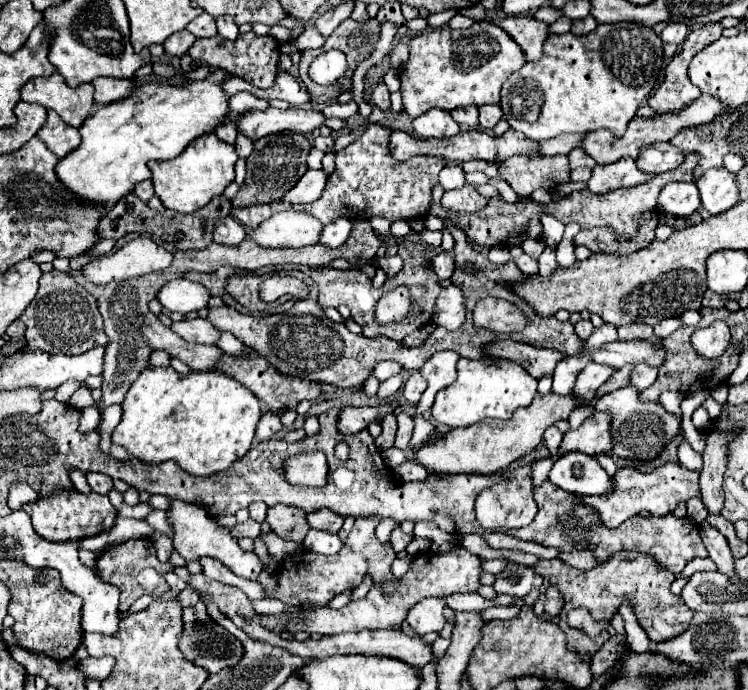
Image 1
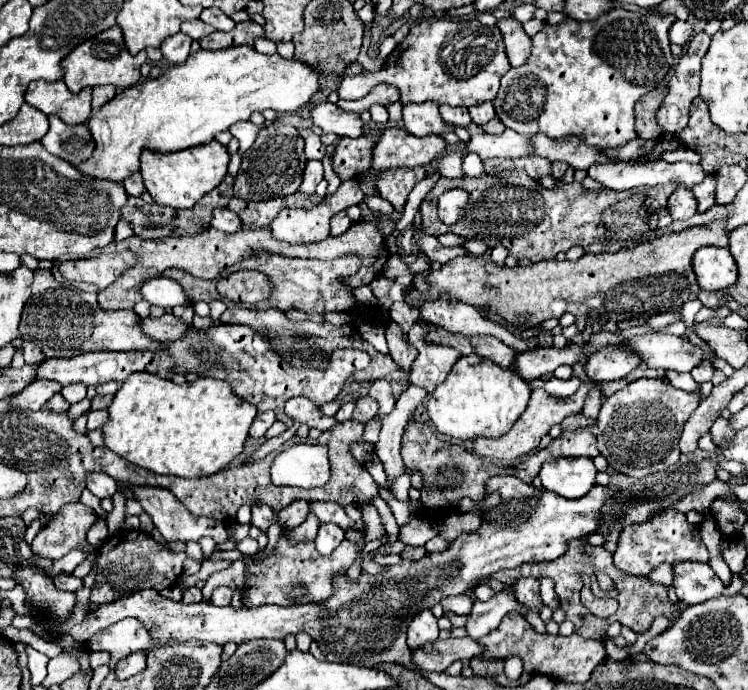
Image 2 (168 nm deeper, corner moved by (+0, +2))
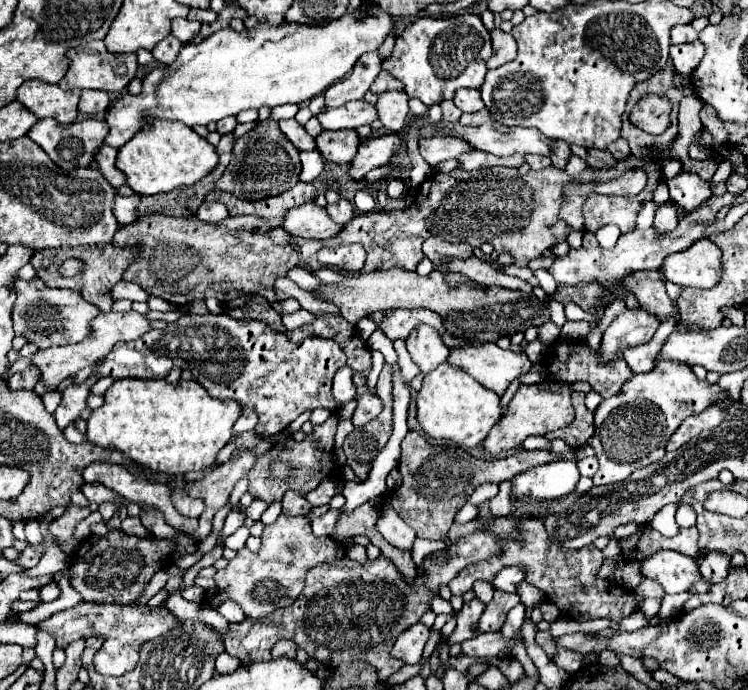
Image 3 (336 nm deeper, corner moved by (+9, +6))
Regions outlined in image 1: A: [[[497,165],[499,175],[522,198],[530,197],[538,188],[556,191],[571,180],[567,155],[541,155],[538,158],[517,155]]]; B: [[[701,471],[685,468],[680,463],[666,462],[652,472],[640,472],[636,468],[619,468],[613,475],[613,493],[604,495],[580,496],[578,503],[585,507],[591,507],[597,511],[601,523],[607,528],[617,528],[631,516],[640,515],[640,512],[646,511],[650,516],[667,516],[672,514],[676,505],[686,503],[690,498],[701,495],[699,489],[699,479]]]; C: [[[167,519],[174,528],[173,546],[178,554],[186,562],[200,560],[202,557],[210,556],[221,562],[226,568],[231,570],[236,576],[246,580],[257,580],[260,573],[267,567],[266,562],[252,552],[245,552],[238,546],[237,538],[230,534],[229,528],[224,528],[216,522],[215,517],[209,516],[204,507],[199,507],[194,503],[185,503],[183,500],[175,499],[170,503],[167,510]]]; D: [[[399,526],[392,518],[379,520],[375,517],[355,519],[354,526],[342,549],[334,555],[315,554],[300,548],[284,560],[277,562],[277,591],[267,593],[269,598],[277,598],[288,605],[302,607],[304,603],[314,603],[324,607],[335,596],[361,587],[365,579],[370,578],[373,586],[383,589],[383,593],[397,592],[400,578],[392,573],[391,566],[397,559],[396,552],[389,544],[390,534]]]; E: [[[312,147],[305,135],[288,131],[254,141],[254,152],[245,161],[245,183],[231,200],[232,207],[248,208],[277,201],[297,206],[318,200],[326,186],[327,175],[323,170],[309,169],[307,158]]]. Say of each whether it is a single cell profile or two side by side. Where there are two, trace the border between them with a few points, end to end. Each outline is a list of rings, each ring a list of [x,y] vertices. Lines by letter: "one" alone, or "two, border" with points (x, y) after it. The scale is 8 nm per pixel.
A: one
B: one
C: one
D: two, border (381, 521), (375, 526), (373, 533), (380, 541), (388, 543)
E: two, border (308, 168), (294, 184), (281, 200)

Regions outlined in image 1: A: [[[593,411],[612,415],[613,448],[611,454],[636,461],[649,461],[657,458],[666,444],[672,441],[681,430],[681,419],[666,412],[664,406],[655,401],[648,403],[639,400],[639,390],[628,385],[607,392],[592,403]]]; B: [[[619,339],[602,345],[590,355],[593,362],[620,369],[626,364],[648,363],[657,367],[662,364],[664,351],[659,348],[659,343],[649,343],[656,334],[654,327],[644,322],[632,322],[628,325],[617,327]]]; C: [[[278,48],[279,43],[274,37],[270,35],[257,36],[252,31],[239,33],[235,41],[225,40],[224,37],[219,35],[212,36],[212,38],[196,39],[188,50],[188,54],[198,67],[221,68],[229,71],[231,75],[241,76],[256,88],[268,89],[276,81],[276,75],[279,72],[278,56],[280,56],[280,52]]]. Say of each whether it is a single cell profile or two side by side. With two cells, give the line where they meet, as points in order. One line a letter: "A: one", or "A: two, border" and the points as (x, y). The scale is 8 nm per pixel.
A: one
B: two, border (619, 339), (645, 339), (647, 341)
C: one

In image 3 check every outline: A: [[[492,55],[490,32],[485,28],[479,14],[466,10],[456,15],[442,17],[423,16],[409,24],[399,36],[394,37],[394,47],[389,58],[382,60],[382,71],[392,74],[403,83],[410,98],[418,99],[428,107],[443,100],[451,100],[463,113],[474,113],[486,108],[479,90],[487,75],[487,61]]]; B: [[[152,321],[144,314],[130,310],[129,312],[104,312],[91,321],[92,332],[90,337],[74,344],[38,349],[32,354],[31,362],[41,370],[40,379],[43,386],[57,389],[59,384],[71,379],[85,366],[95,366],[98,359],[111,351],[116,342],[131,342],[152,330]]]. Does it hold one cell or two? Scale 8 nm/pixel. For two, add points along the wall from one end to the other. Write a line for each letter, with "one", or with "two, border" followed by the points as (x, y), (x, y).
A: two, border (478, 91), (475, 88), (462, 87), (454, 94), (452, 100)
B: one

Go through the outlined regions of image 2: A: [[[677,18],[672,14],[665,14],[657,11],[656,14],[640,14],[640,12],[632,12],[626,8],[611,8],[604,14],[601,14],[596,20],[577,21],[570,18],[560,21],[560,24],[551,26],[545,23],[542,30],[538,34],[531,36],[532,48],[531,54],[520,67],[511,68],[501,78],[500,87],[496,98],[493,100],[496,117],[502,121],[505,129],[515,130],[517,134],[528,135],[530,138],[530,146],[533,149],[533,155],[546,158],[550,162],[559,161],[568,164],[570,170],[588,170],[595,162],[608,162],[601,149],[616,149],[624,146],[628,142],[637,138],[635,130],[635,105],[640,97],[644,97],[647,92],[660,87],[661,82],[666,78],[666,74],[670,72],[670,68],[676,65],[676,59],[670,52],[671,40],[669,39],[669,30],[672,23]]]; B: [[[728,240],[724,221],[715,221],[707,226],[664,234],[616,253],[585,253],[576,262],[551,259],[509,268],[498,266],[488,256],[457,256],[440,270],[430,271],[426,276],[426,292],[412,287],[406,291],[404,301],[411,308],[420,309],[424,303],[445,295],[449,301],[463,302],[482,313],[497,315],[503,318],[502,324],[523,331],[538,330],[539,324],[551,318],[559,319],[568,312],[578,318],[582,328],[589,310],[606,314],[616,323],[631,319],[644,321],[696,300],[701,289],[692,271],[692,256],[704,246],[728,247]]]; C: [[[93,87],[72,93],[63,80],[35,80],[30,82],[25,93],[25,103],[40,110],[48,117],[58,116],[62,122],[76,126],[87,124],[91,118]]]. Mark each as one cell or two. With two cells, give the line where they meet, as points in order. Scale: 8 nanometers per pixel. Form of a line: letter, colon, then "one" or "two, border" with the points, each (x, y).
A: two, border (531, 137), (538, 132), (544, 133), (555, 140), (577, 136), (589, 145), (600, 149)
B: one
C: one

